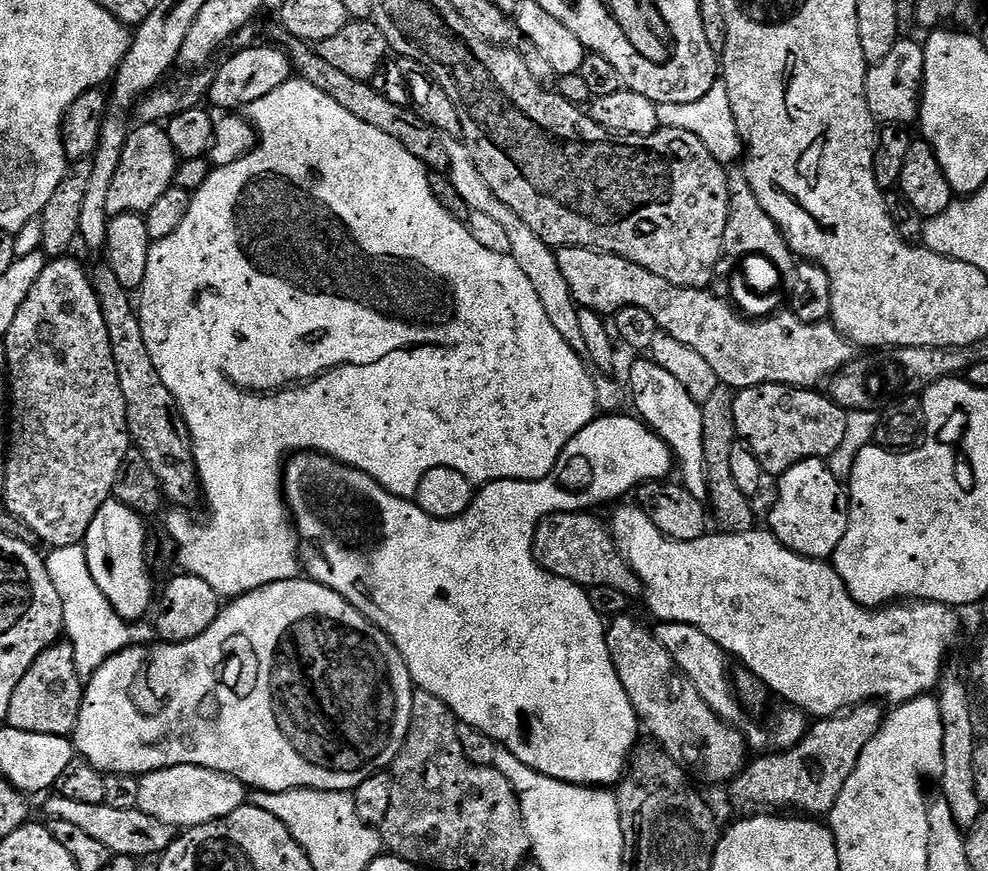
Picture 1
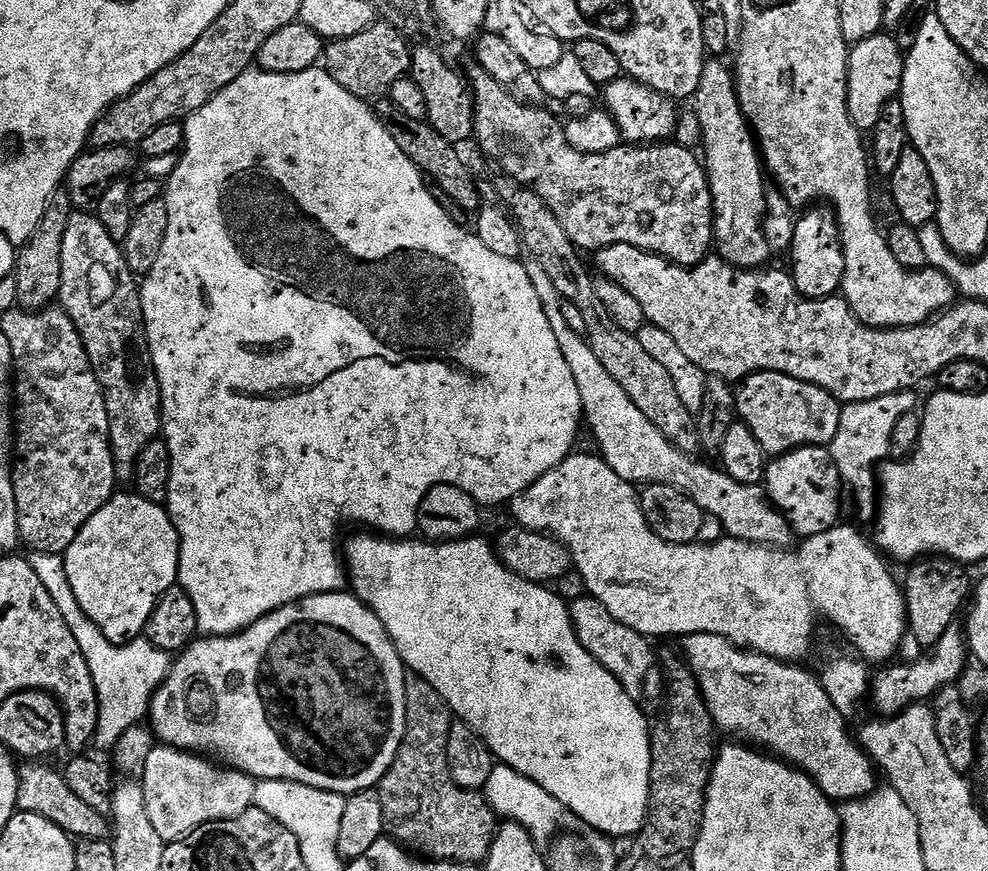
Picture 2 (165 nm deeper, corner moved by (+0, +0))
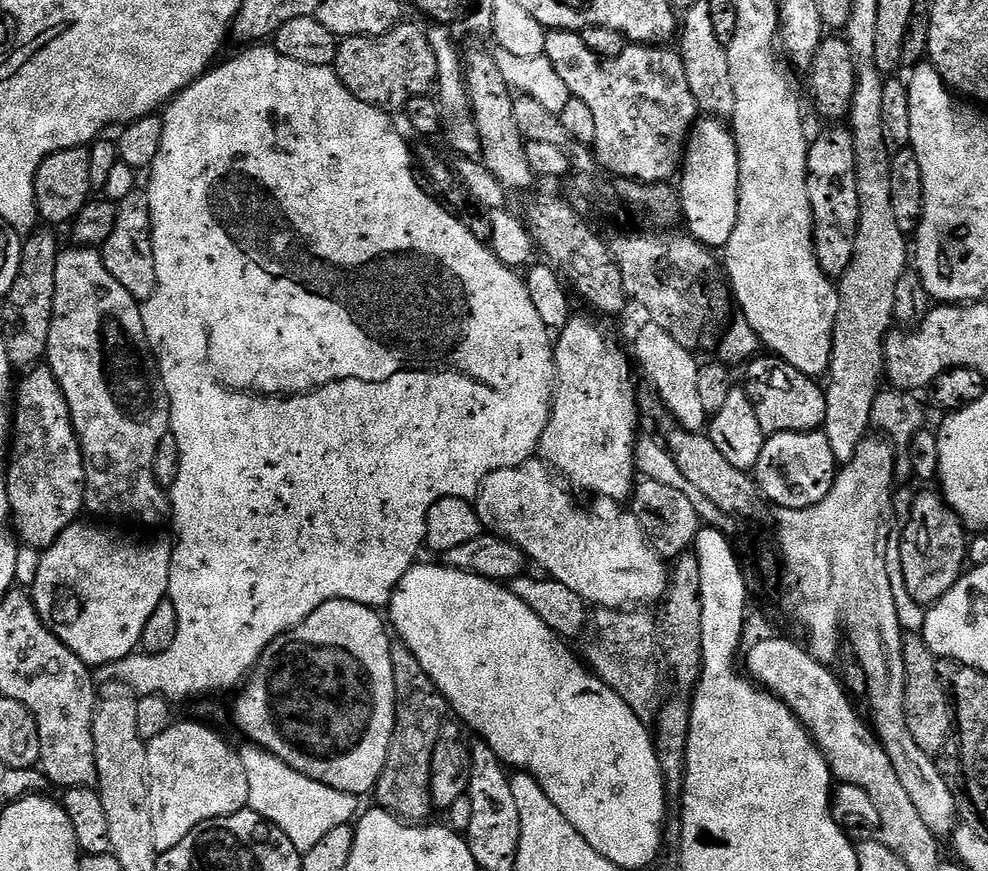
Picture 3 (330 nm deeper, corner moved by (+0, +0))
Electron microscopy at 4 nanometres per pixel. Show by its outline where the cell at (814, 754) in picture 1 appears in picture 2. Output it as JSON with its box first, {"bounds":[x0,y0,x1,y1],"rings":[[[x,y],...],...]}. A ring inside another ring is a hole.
{"bounds":[870,626,970,717],"rings":[[[953,626],[938,638],[938,642],[931,648],[930,654],[924,654],[913,664],[901,662],[884,666],[880,673],[873,675],[870,680],[870,704],[877,708],[881,717],[897,716],[916,704],[931,701],[942,688],[955,685],[960,675],[970,664],[970,647],[965,629]]]}

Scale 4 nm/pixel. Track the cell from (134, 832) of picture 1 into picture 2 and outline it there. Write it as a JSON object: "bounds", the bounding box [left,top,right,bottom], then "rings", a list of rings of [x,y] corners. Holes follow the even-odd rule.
{"bounds":[17,762,110,840],"rings":[[[28,762],[20,768],[18,782],[17,809],[30,814],[38,814],[38,818],[46,818],[46,822],[54,822],[62,831],[76,840],[108,840],[110,836],[110,820],[108,816],[98,814],[98,810],[82,802],[70,786],[66,786],[63,771],[47,768],[44,762]]]}

